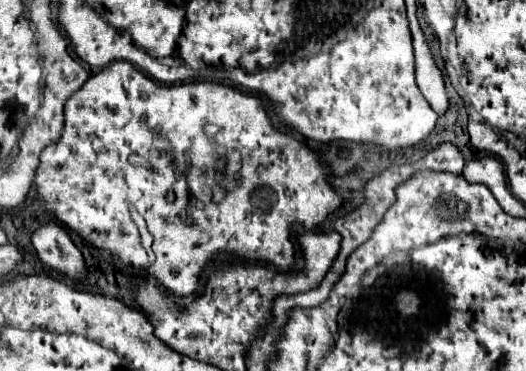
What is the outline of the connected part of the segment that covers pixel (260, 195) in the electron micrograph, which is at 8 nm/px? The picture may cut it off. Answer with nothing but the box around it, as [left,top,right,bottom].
[34,61,342,295]

